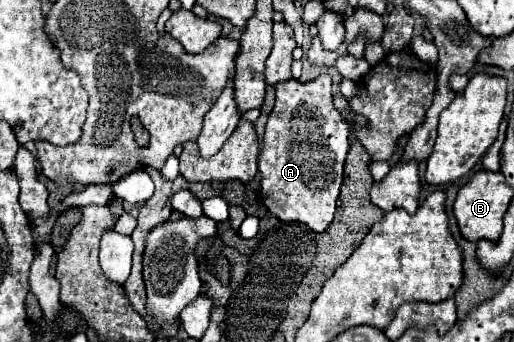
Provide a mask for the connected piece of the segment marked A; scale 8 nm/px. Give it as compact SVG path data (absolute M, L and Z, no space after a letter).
M328 74L306 84L294 78L278 82L276 104L268 116L264 148L258 156L258 170L262 172L260 198L268 212L282 222L302 222L314 232L324 232L334 218L344 160L350 148L348 124L344 124L332 100Z

